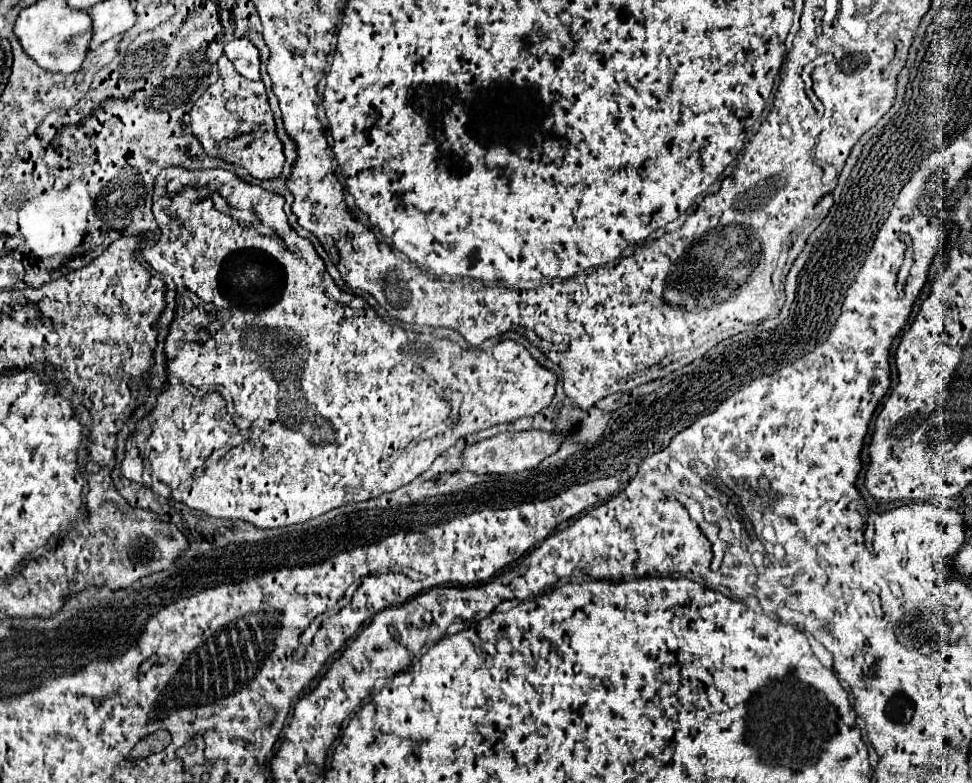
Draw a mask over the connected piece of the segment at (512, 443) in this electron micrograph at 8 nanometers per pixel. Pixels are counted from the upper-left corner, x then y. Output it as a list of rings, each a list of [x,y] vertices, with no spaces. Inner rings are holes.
[[[519,431],[519,433],[497,433],[489,439],[481,439],[473,445],[467,445],[461,453],[463,467],[475,475],[485,473],[519,473],[527,469],[535,469],[545,457],[553,455],[561,443],[561,435],[547,431]]]

